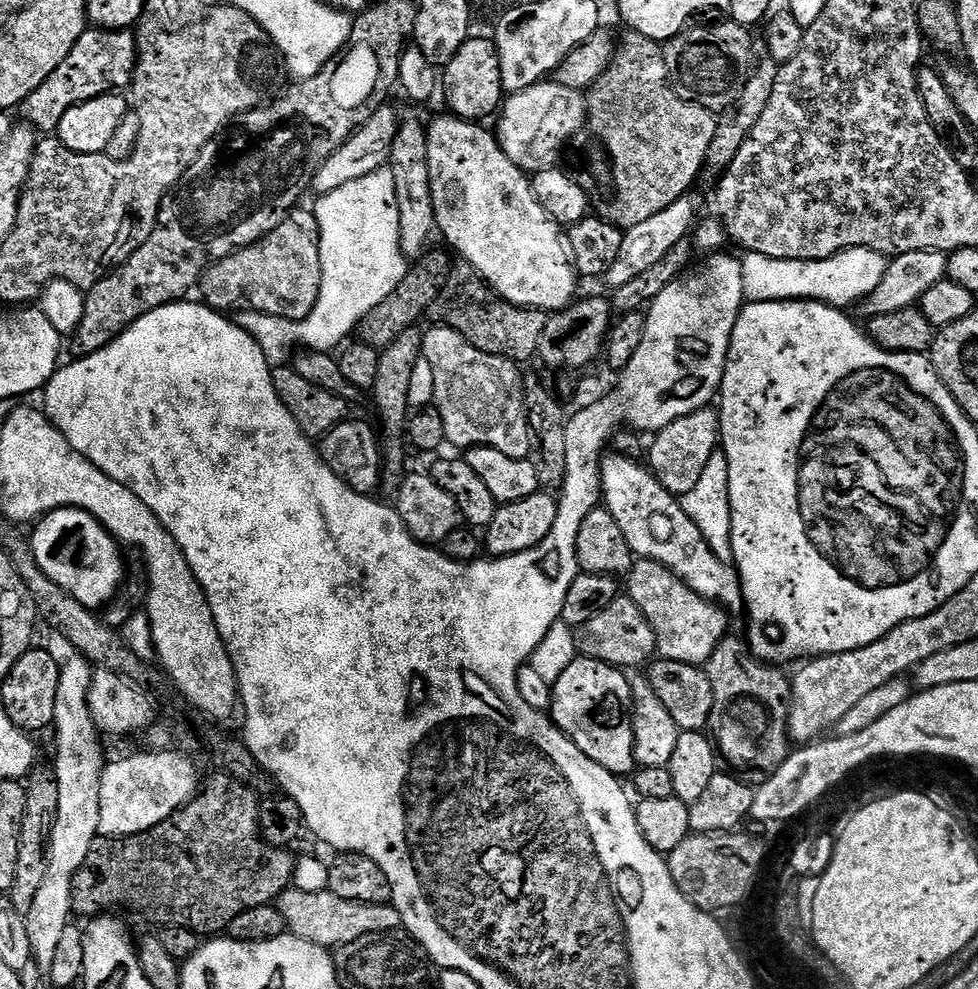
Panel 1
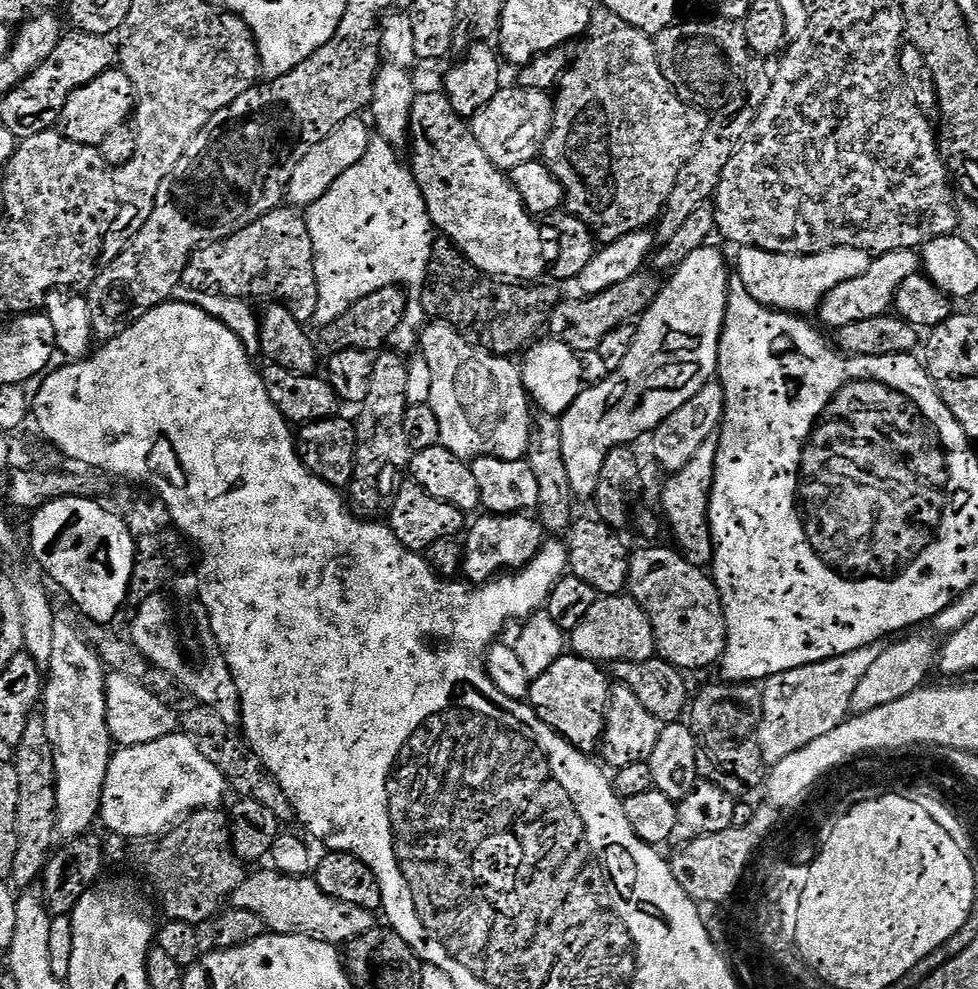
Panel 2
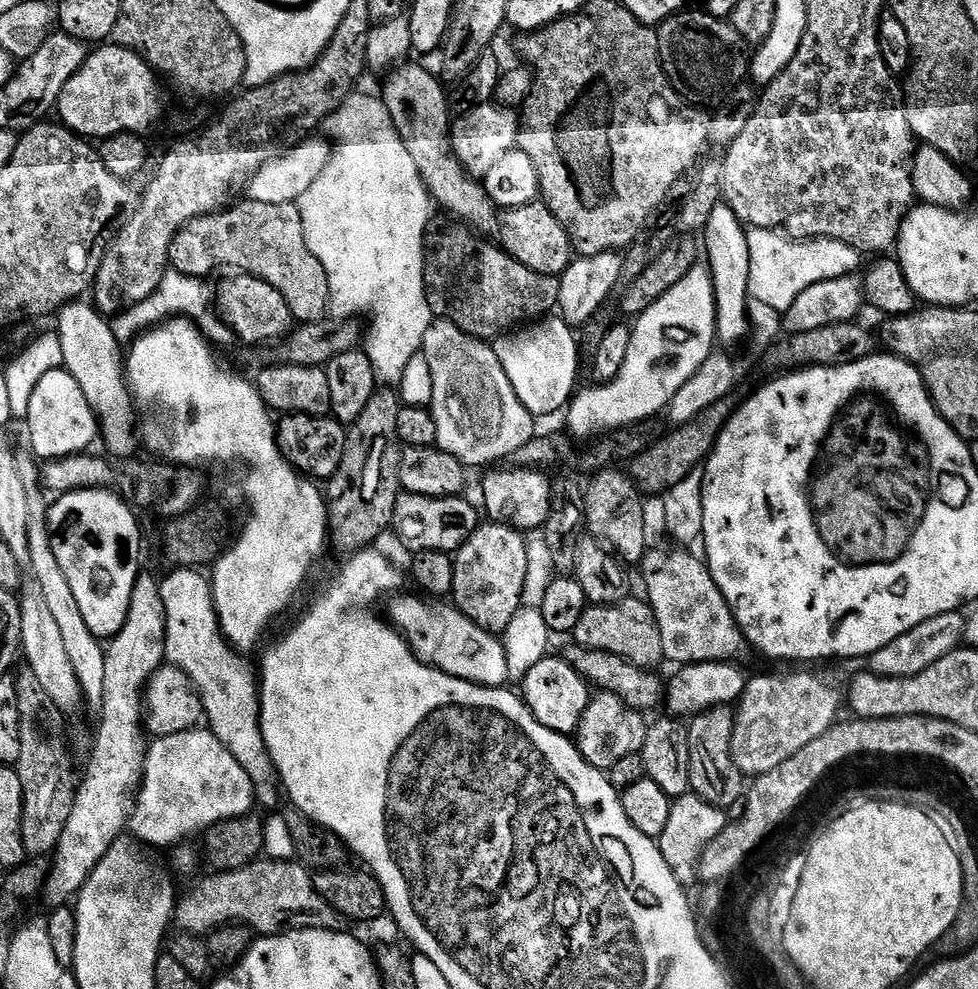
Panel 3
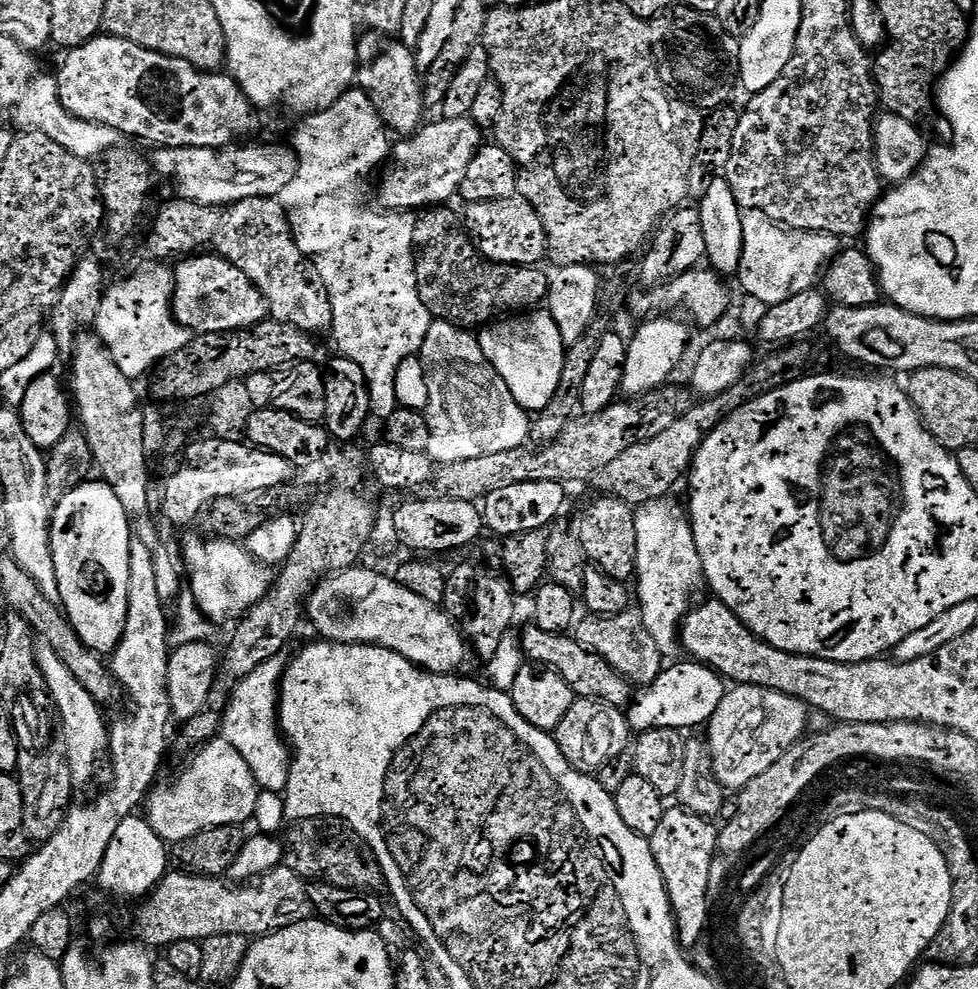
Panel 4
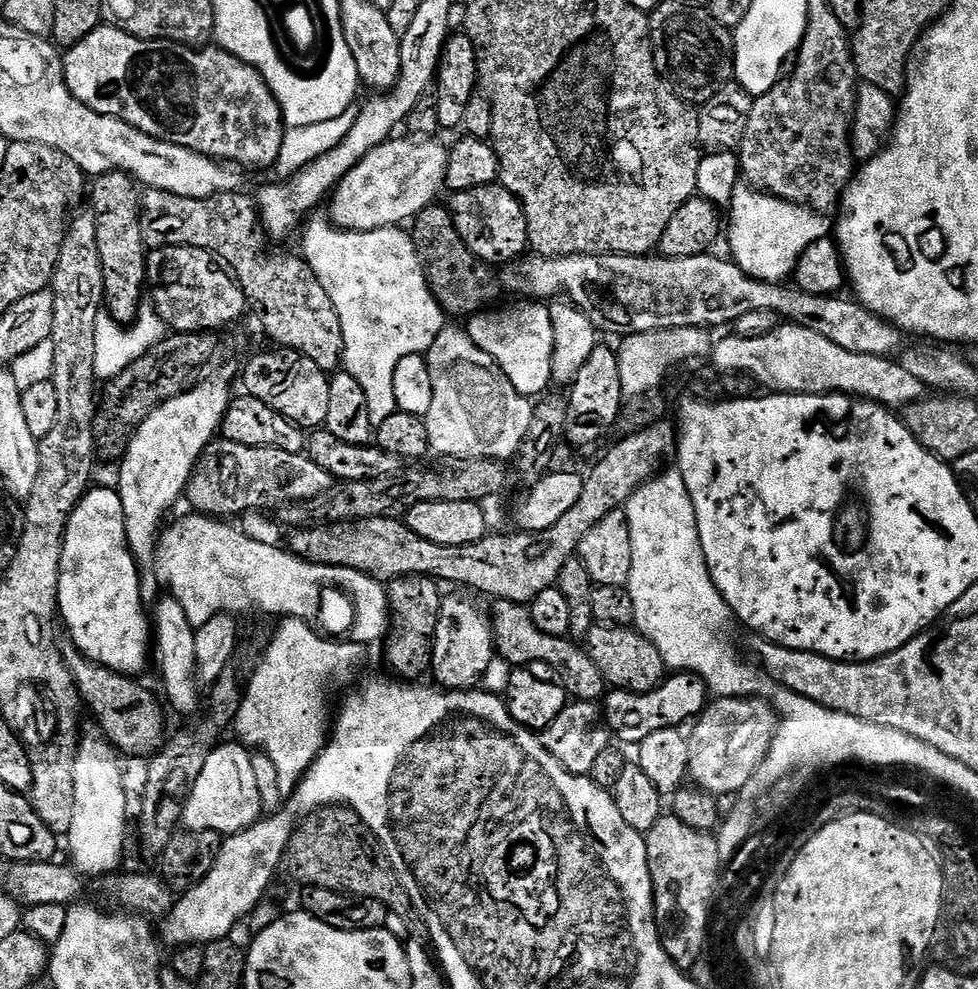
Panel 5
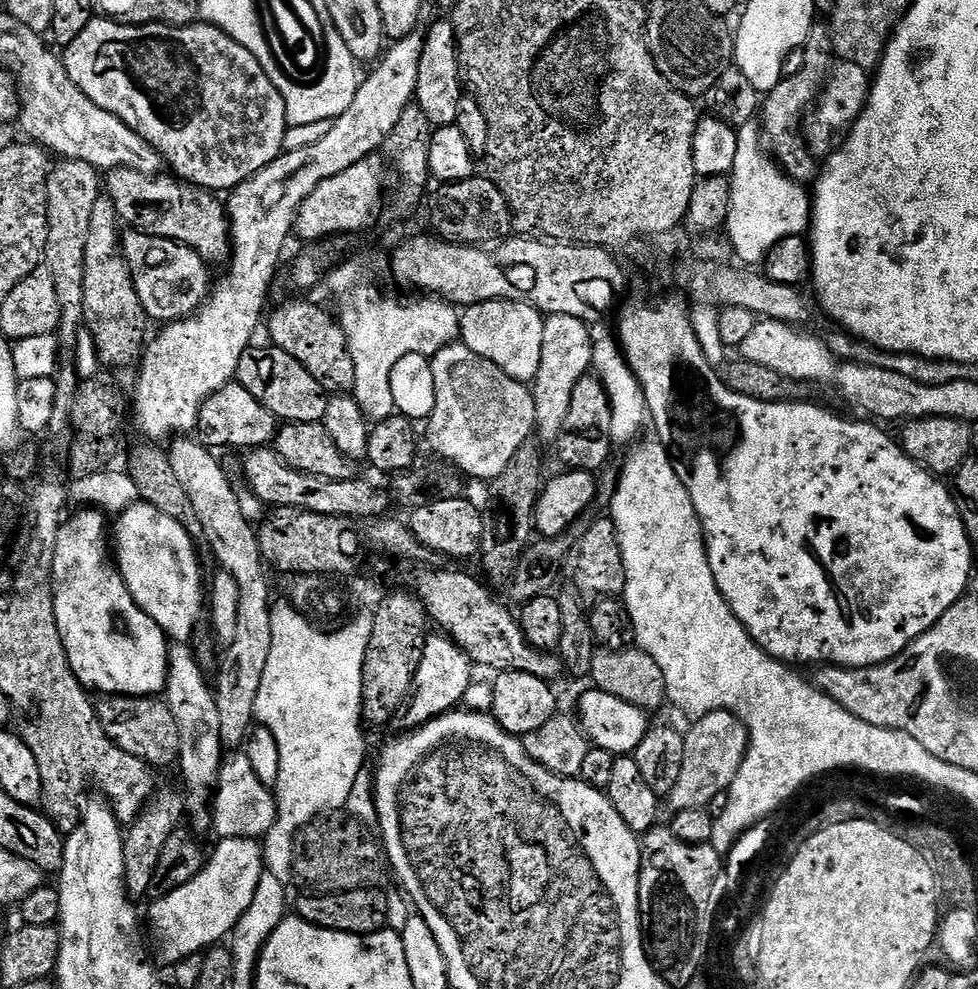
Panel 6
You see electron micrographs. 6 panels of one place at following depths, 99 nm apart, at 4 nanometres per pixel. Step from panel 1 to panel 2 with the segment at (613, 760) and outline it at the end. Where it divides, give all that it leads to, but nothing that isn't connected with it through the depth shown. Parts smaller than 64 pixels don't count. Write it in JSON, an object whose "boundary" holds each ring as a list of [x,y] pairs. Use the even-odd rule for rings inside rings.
{"boundary":[[[563,654],[550,666],[545,673],[531,681],[527,703],[538,714],[538,718],[546,726],[554,729],[563,740],[568,740],[574,747],[585,754],[601,747],[604,739],[604,713],[608,711],[610,695],[610,676],[595,660],[583,660],[575,654]]]}

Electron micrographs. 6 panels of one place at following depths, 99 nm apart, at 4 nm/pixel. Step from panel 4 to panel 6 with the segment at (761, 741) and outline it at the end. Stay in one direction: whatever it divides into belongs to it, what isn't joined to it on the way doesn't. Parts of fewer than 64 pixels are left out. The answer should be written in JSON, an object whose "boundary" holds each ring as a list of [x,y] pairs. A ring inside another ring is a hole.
{"boundary":[[[711,712],[699,717],[684,738],[684,761],[674,790],[666,798],[672,812],[707,809],[711,800],[719,801],[734,782],[748,749],[746,726],[729,712]]]}

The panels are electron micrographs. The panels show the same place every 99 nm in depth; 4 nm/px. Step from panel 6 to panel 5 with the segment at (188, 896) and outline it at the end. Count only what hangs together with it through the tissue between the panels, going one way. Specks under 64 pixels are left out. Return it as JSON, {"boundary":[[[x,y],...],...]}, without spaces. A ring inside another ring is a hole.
{"boundary":[[[264,818],[257,823],[254,830],[235,833],[234,839],[228,838],[221,843],[220,854],[210,874],[194,885],[193,888],[187,889],[184,896],[173,903],[172,909],[168,915],[163,917],[164,940],[165,945],[176,944],[172,946],[207,946],[216,940],[223,940],[233,935],[232,931],[236,928],[239,920],[247,921],[251,917],[255,908],[269,894],[268,887],[272,884],[272,879],[276,876],[276,871],[281,871],[282,865],[286,860],[288,843],[292,841],[293,825],[283,824],[280,818]]]}

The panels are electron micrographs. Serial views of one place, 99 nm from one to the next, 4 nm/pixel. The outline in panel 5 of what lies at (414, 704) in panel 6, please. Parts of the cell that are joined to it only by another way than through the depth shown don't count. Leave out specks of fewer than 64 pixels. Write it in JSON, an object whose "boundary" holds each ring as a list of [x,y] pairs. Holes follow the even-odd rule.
{"boundary":[[[445,595],[440,602],[440,617],[436,634],[432,637],[432,666],[431,675],[436,675],[435,683],[448,690],[472,690],[481,683],[484,675],[490,667],[490,662],[496,652],[494,639],[494,624],[491,619],[484,617],[484,612],[472,600],[464,596]]]}

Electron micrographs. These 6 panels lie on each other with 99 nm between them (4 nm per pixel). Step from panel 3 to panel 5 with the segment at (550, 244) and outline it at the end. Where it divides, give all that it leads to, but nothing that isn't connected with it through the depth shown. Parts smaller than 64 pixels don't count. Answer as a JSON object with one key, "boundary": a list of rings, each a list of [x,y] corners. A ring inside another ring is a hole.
{"boundary":[[[499,183],[487,184],[474,190],[451,193],[450,211],[452,221],[462,234],[462,242],[489,266],[507,266],[523,257],[529,251],[528,223],[526,214],[514,194]]]}

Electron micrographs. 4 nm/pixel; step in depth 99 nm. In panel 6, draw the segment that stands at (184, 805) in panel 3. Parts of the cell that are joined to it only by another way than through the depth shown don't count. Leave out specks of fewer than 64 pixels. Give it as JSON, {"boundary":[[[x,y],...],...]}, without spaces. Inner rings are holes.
{"boundary":[[[244,754],[225,759],[212,802],[212,828],[220,838],[254,840],[267,836],[276,821],[276,797],[251,769]]]}

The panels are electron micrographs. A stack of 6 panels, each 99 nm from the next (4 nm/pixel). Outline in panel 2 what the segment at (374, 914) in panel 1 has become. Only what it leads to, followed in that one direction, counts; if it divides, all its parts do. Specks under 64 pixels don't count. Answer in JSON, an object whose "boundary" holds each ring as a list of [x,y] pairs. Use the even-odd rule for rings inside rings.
{"boundary":[[[277,870],[245,875],[244,880],[230,897],[231,907],[241,908],[264,920],[265,929],[277,936],[309,936],[327,944],[346,946],[362,934],[377,927],[373,909],[350,906],[338,902],[330,894],[322,894],[315,879],[305,876],[288,876]]]}

